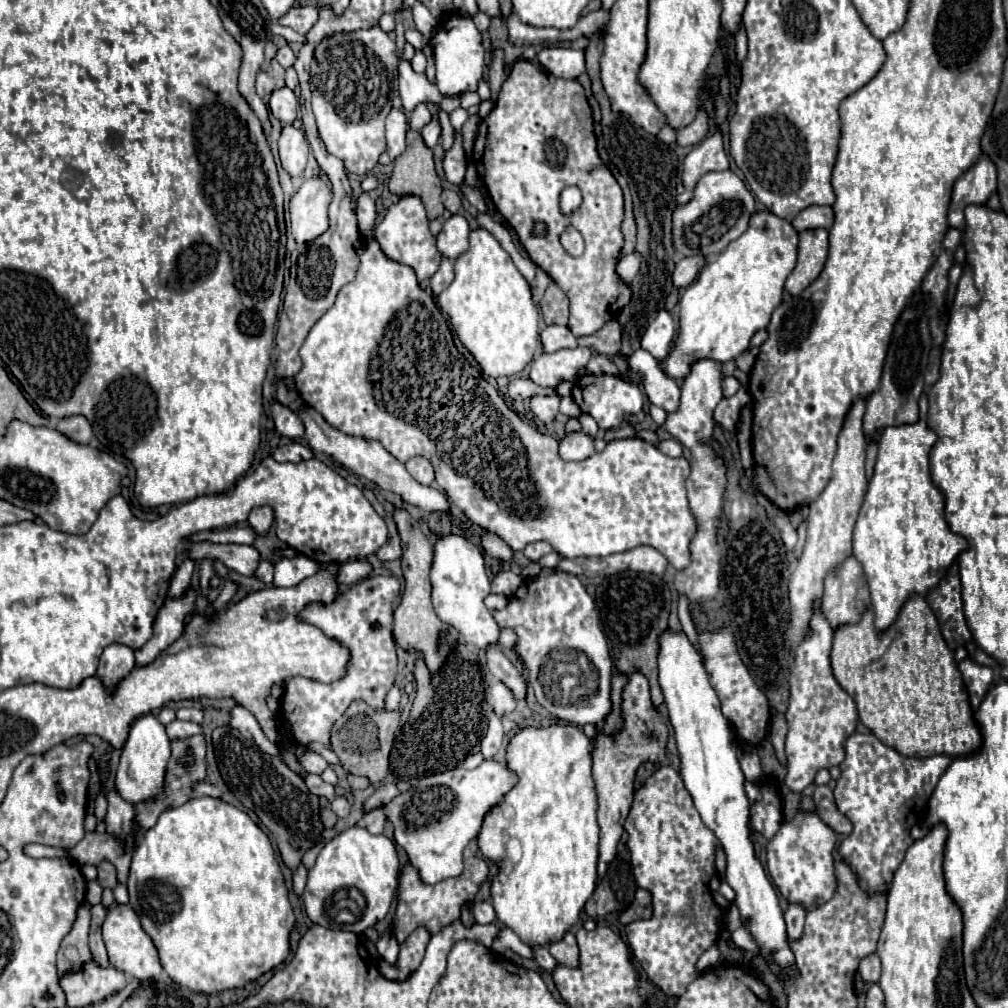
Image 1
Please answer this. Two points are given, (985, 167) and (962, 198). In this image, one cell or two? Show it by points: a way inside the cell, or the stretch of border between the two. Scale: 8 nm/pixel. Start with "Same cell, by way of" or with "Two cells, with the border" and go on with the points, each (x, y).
Same cell, by way of (979, 197)

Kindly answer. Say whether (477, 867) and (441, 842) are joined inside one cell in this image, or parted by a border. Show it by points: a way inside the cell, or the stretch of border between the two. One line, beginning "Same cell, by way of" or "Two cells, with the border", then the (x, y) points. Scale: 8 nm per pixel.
Two cells, with the border (432, 884), (447, 878), (454, 878), (463, 872), (464, 849), (472, 840), (476, 839)

